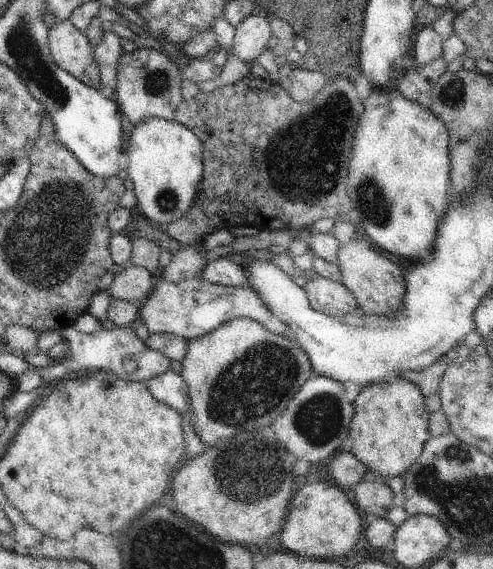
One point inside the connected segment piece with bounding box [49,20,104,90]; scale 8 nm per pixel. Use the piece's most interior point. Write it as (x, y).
(70, 49)

